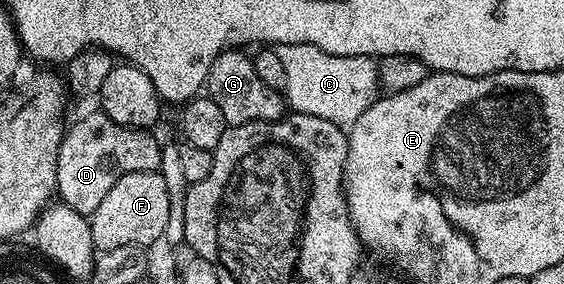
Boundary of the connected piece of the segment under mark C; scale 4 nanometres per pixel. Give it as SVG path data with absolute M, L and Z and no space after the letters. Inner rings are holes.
M277 44L274 45L277 58L281 58L281 67L285 70L285 86L281 89L285 104L291 112L313 114L313 118L325 118L341 129L355 124L365 110L378 100L380 89L380 65L369 56L338 56L329 54L312 44Z

